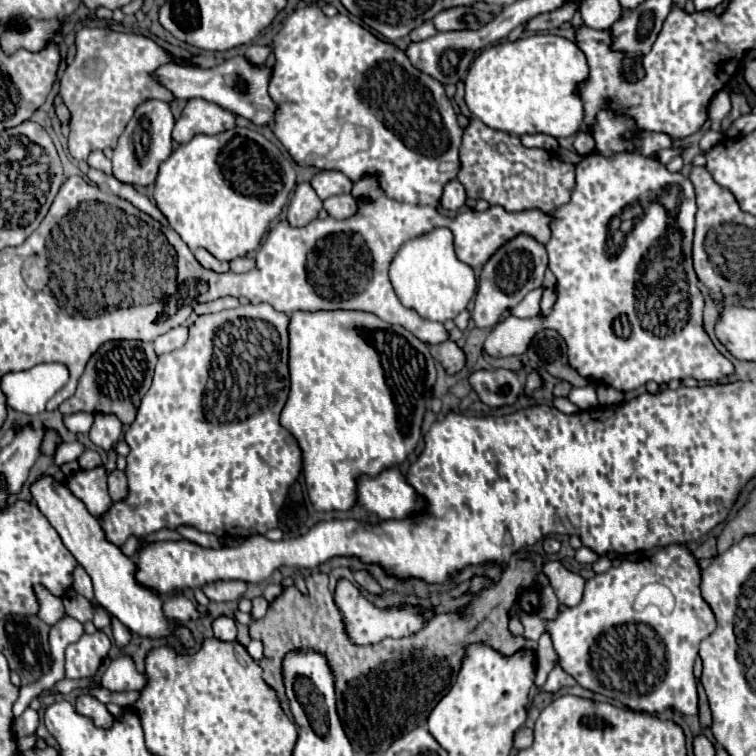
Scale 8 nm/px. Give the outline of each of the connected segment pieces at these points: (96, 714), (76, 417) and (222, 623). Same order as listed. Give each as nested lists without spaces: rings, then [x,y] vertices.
[[[88,693],[78,695],[78,699],[76,699],[76,711],[82,713],[82,715],[86,715],[86,717],[92,717],[98,727],[110,727],[112,725],[112,715],[104,707],[104,703],[96,701],[96,697],[92,697]]]
[[[72,413],[72,415],[62,415],[62,417],[64,417],[64,425],[68,427],[70,433],[86,433],[86,431],[90,431],[90,427],[94,423],[92,413]]]
[[[218,617],[218,619],[214,619],[212,629],[214,629],[214,635],[220,641],[236,641],[236,623],[234,623],[232,617]]]

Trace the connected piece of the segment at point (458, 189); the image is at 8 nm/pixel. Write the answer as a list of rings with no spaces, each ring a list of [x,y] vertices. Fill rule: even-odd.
[[[452,179],[446,187],[444,187],[444,193],[440,197],[440,205],[444,209],[450,209],[450,211],[456,211],[464,205],[466,201],[466,191],[462,187],[462,183],[458,179]]]

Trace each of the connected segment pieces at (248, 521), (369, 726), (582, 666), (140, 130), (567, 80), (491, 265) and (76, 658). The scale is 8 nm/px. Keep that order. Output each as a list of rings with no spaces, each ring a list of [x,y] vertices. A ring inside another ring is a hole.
[[[260,303],[260,305],[240,305],[236,309],[220,311],[220,313],[210,313],[210,315],[200,315],[196,323],[190,327],[190,337],[184,343],[184,347],[160,355],[158,365],[156,365],[156,375],[152,381],[150,391],[142,397],[142,405],[138,409],[136,421],[130,425],[126,431],[126,443],[130,445],[130,455],[128,467],[126,467],[126,477],[128,477],[128,497],[120,503],[114,503],[112,509],[104,515],[102,529],[106,531],[106,537],[122,547],[130,535],[144,537],[154,531],[160,531],[164,527],[176,529],[178,525],[190,525],[202,533],[214,533],[220,537],[234,537],[234,539],[244,539],[248,535],[264,535],[268,529],[274,529],[278,525],[278,511],[286,501],[290,485],[298,479],[302,471],[302,455],[296,439],[288,429],[284,429],[278,421],[280,411],[288,399],[290,391],[290,375],[288,375],[288,321],[290,317],[286,313],[274,311],[270,305]]]
[[[516,553],[512,557],[508,569],[502,573],[502,579],[498,581],[498,585],[494,585],[488,591],[482,591],[478,595],[478,599],[466,609],[466,613],[462,613],[462,615],[456,615],[456,613],[438,615],[424,629],[420,629],[420,633],[414,633],[412,637],[384,639],[376,645],[352,645],[352,641],[348,641],[348,635],[344,633],[344,621],[340,617],[340,611],[336,609],[332,591],[328,589],[328,575],[312,573],[306,579],[306,587],[310,593],[302,595],[296,587],[286,587],[282,591],[282,595],[270,603],[266,617],[260,621],[254,621],[250,625],[250,637],[260,639],[264,645],[264,659],[260,661],[262,677],[264,677],[266,685],[270,685],[276,691],[280,701],[286,701],[284,685],[282,685],[282,671],[280,671],[282,669],[280,661],[282,661],[284,653],[288,653],[294,647],[314,647],[314,649],[326,653],[330,667],[336,675],[338,713],[340,713],[344,731],[346,731],[354,751],[362,753],[362,755],[384,753],[384,749],[388,749],[388,745],[392,745],[392,741],[398,739],[402,733],[412,731],[422,723],[426,725],[428,713],[438,705],[440,697],[444,697],[444,693],[448,693],[448,689],[452,689],[452,681],[456,681],[456,673],[460,673],[460,665],[462,665],[462,659],[466,655],[464,649],[468,645],[484,643],[484,645],[496,649],[498,653],[502,653],[506,657],[524,649],[526,641],[522,637],[512,637],[512,633],[508,631],[508,609],[516,601],[518,593],[532,585],[534,577],[538,573],[540,573],[540,559],[536,565],[524,553]]]
[[[666,545],[654,551],[650,557],[642,561],[622,561],[618,567],[610,567],[606,573],[598,573],[586,581],[584,595],[580,605],[568,607],[566,611],[558,613],[556,619],[546,621],[538,615],[522,615],[522,625],[526,629],[526,639],[530,635],[550,633],[554,651],[558,655],[558,665],[576,679],[578,685],[592,693],[600,693],[604,697],[616,699],[622,705],[634,711],[646,713],[662,713],[664,709],[680,709],[685,715],[698,713],[697,679],[692,675],[694,659],[698,657],[698,645],[702,639],[714,633],[716,617],[710,605],[704,601],[700,593],[700,565],[698,559],[686,545]],[[646,583],[662,583],[666,585],[676,599],[676,607],[670,615],[652,613],[648,609],[634,611],[634,599],[638,589]]]
[[[156,99],[140,103],[114,149],[114,157],[112,157],[114,177],[132,185],[154,183],[160,163],[166,161],[172,151],[172,135],[170,135],[172,127],[174,127],[174,115],[170,103]]]
[[[532,35],[514,43],[484,49],[470,65],[466,85],[468,109],[488,127],[512,135],[546,133],[570,137],[584,125],[584,105],[578,85],[588,79],[582,49],[560,35]]]
[[[520,233],[508,243],[504,243],[482,267],[482,275],[478,281],[478,293],[474,301],[472,319],[476,327],[494,327],[500,321],[500,315],[512,307],[516,307],[526,293],[542,285],[544,271],[548,267],[548,255],[542,243],[538,243],[534,237]]]
[[[102,631],[92,635],[84,633],[76,643],[66,647],[66,677],[94,677],[102,661],[108,657],[110,647],[112,643]]]

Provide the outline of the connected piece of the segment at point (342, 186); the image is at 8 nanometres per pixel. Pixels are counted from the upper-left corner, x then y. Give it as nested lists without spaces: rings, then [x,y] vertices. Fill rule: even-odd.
[[[320,171],[312,177],[310,185],[322,201],[338,193],[352,193],[352,181],[340,171]]]

